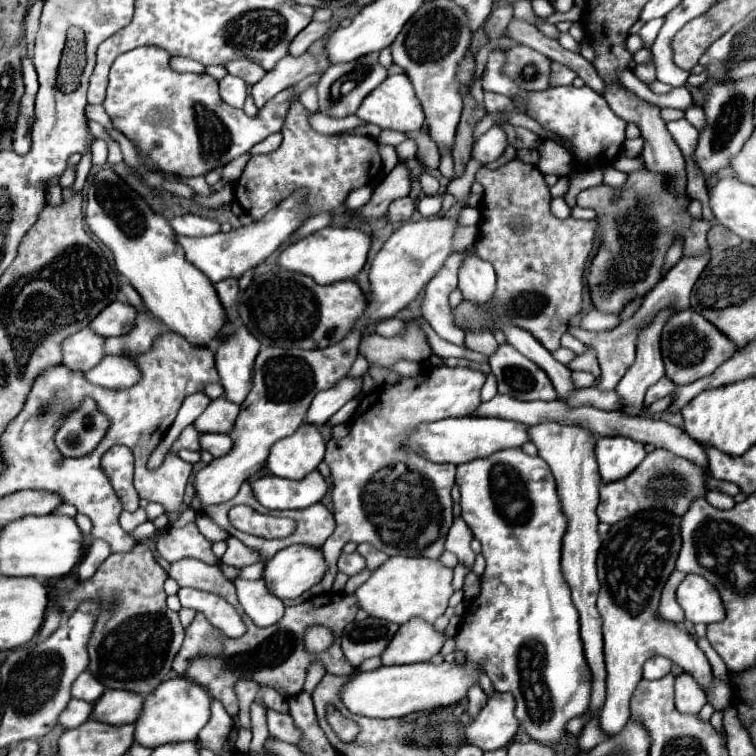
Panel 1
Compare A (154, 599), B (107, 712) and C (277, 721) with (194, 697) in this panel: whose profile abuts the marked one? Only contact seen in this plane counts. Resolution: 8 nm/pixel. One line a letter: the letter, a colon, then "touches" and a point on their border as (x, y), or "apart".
A: touches (157, 686)
B: touches (141, 711)
C: apart

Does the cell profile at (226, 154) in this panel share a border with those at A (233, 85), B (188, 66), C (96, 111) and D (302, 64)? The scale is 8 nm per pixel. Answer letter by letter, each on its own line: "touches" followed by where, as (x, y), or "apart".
A: touches (224, 100)
B: touches (181, 72)
C: touches (109, 116)
D: touches (289, 86)

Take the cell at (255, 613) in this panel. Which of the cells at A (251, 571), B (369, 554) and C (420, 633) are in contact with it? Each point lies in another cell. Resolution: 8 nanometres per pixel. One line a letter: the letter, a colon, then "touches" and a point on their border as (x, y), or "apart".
A: touches (250, 579)
B: apart
C: apart

